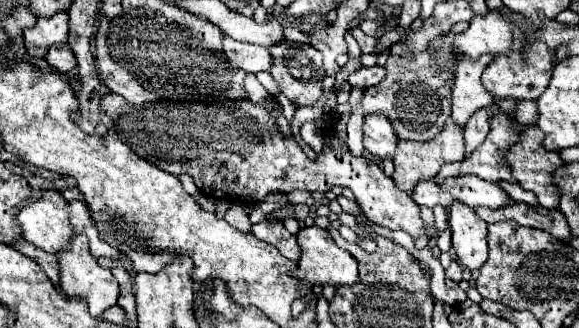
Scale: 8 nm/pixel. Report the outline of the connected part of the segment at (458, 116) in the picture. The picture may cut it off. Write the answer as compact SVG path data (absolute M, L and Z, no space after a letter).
M459 54L459 66L455 74L455 86L451 94L451 106L453 106L453 120L457 124L467 122L471 114L483 106L489 106L493 102L493 96L487 94L487 90L481 86L481 72L491 62L493 56L483 56L481 60L471 60Z

